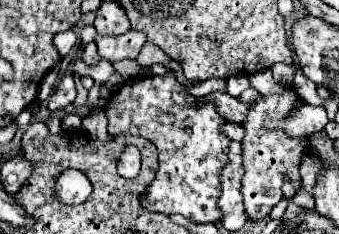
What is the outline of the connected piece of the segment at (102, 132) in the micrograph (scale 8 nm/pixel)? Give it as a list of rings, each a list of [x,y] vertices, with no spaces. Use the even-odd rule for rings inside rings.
[[[104,110],[90,111],[84,119],[82,119],[82,129],[86,135],[98,139],[98,141],[110,141],[112,137],[108,135],[108,119]]]

